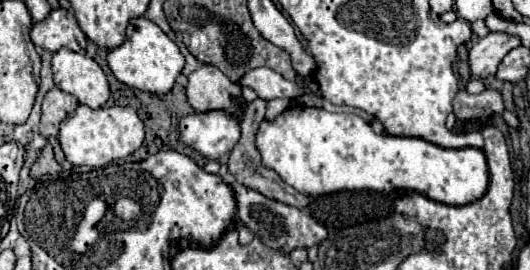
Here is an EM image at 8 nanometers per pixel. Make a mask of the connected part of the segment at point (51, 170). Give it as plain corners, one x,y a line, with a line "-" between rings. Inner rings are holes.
45,144
43,146
43,150
41,150
41,154
39,154
39,158
35,160
35,164
31,166
31,176
33,178
41,178
41,176
45,176
45,174
57,174
57,172
61,172
61,166
57,164
57,160
53,158
53,148
49,146
49,144

